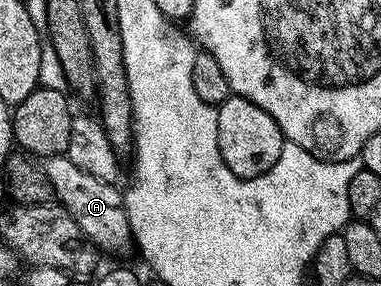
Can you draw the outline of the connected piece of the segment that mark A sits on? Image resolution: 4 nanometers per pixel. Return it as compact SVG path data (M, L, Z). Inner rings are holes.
M67 155L47 158L42 165L48 182L52 184L55 200L63 205L78 223L85 237L101 250L109 249L112 253L120 253L127 245L133 244L130 223L124 206L124 194L117 186L94 175L80 170ZM104 248L104 249L103 249Z

